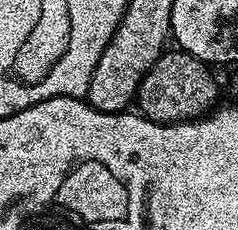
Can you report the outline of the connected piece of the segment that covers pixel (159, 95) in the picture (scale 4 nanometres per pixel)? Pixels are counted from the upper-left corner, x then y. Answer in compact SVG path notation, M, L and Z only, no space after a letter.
M182 50L164 51L162 56L145 74L139 86L137 108L149 120L156 120L158 124L173 124L184 120L198 120L206 116L216 107L215 99L219 96L219 84L210 67L202 60L193 58L193 54Z

